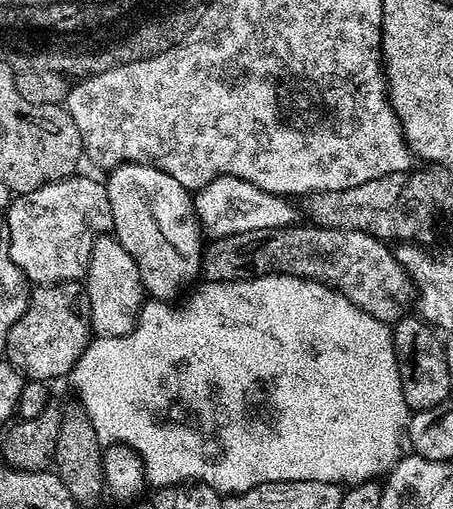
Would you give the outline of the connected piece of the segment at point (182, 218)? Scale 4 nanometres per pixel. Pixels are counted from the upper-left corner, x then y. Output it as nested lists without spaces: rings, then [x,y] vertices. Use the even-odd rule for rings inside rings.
[[[121,163],[111,168],[108,179],[105,180],[107,197],[109,199],[109,218],[116,219],[122,211],[123,218],[130,220],[133,216],[132,208],[143,205],[144,201],[152,207],[154,217],[160,219],[166,237],[178,247],[178,225],[194,225],[201,227],[196,217],[196,210],[193,207],[193,196],[183,187],[178,185],[178,181],[174,181],[174,177],[170,177],[170,173],[159,171],[157,167],[153,167],[150,163]]]

